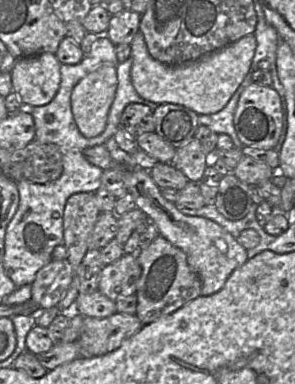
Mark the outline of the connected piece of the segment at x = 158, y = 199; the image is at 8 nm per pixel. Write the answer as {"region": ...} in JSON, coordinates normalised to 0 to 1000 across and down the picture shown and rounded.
{"region":[[[397,424],[376,440],[400,443],[461,539],[525,583],[539,612],[631,661],[637,690],[681,732],[681,771],[746,758],[783,714],[841,680],[837,651],[753,589],[695,565],[627,560],[586,526],[563,521],[546,508],[546,490],[525,479],[498,443],[458,432],[407,432]]]}

